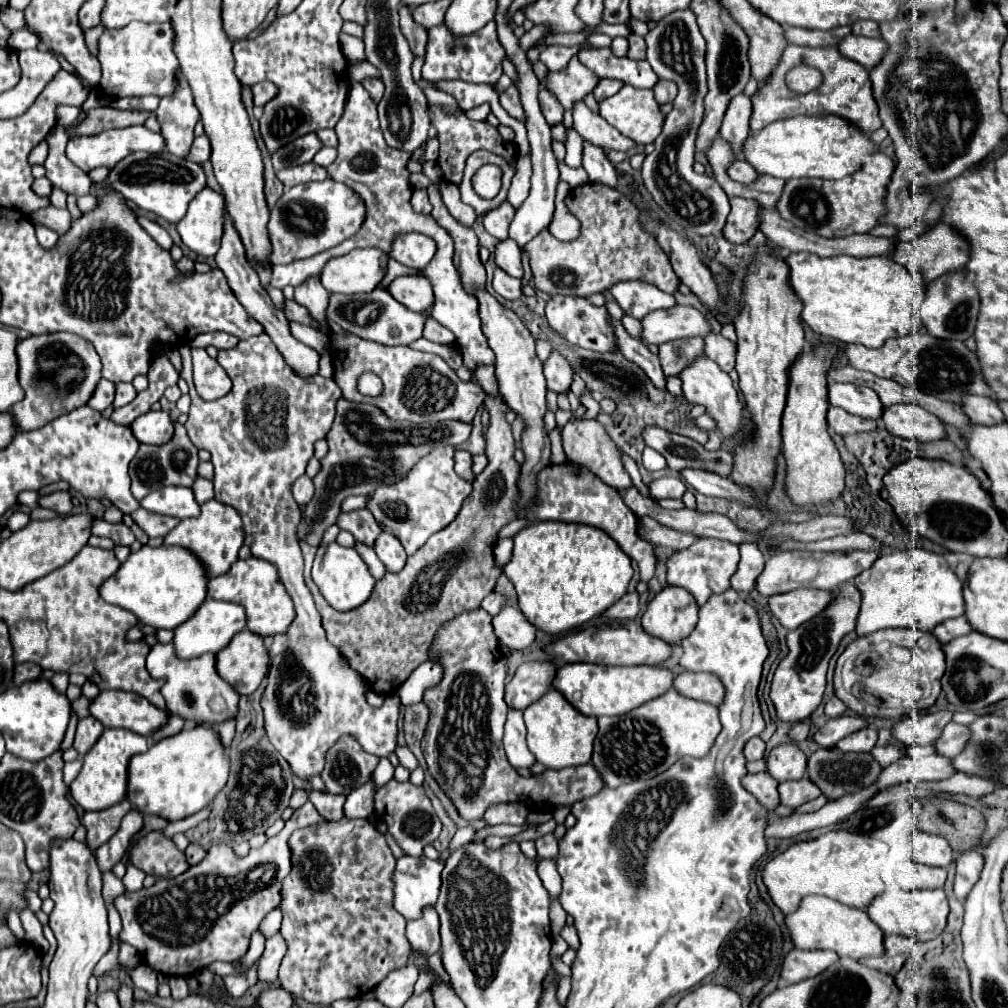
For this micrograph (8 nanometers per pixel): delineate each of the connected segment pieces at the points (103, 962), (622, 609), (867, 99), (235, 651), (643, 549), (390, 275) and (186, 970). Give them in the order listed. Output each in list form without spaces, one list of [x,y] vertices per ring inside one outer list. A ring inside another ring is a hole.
[[[112,939],[112,945],[110,945],[108,953],[106,953],[106,955],[100,959],[100,963],[96,965],[94,975],[100,977],[100,975],[104,975],[104,973],[108,973],[108,971],[114,971],[114,969],[118,969],[118,967],[120,967],[120,963],[118,963],[118,941]]]
[[[626,593],[620,601],[616,601],[608,611],[604,611],[604,617],[608,619],[634,619],[638,615],[638,593]]]
[[[788,45],[782,51],[782,57],[780,57],[776,69],[770,73],[770,77],[764,81],[764,85],[754,93],[752,105],[754,105],[754,111],[750,117],[752,133],[760,131],[764,125],[768,125],[772,121],[788,119],[794,115],[838,115],[864,133],[874,133],[876,129],[882,127],[882,121],[878,117],[878,107],[872,97],[872,85],[868,79],[868,71],[860,63],[842,57],[840,51],[832,49],[832,47],[830,49],[808,49],[808,47],[800,47],[800,45]],[[796,65],[816,67],[824,79],[820,83],[820,87],[806,95],[790,91],[784,83],[784,75]]]
[[[244,629],[216,655],[216,669],[240,695],[254,693],[268,673],[270,657],[260,635]]]
[[[548,465],[538,475],[538,497],[540,503],[530,509],[528,519],[534,521],[564,521],[564,523],[588,523],[606,531],[612,539],[618,541],[620,549],[638,563],[640,581],[648,583],[654,575],[654,551],[652,545],[638,537],[636,533],[636,515],[624,505],[618,491],[600,481],[594,473],[580,473],[578,477],[570,473],[564,465]]]
[[[390,259],[390,261],[388,261],[388,271],[386,271],[386,277],[384,277],[382,285],[384,285],[384,287],[388,287],[396,277],[400,277],[400,275],[414,275],[414,273],[418,273],[418,271],[414,271],[414,269],[410,269],[410,267],[400,265],[398,261]]]
[[[306,801],[294,815],[286,821],[284,829],[270,837],[262,847],[250,849],[250,853],[238,859],[228,845],[212,845],[208,855],[198,863],[192,865],[184,875],[174,879],[160,879],[150,889],[140,889],[134,893],[120,895],[114,905],[122,917],[122,931],[118,935],[120,941],[132,945],[142,955],[148,953],[148,965],[166,975],[180,975],[188,977],[194,975],[198,969],[208,967],[214,961],[236,961],[248,951],[250,935],[258,929],[260,921],[266,917],[268,911],[276,909],[280,903],[280,887],[282,879],[290,873],[290,849],[288,837],[292,831],[300,827],[308,827],[312,823],[322,823],[324,819],[318,815],[316,807]]]

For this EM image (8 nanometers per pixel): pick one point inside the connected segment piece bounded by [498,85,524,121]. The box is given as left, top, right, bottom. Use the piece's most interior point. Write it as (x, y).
(509, 100)

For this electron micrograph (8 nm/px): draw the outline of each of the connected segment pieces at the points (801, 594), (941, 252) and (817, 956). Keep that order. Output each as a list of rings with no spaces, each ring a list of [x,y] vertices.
[[[798,589],[770,597],[770,613],[786,627],[798,629],[802,623],[820,615],[826,605],[832,605],[836,593],[820,589]]]
[[[936,223],[930,231],[920,235],[916,241],[896,243],[896,247],[892,251],[892,261],[896,261],[898,265],[904,265],[914,275],[920,273],[920,277],[924,277],[924,285],[928,285],[946,273],[964,269],[964,265],[968,263],[968,243],[952,227],[948,227],[944,223]]]
[[[792,949],[782,963],[780,977],[784,983],[800,983],[806,977],[814,977],[816,973],[822,973],[824,969],[828,969],[828,965],[836,961],[838,961],[838,955],[832,951]]]

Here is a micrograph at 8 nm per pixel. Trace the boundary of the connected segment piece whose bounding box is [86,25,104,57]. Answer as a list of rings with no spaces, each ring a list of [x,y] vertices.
[[[102,25],[94,27],[92,31],[86,31],[86,45],[88,45],[88,51],[92,51],[94,57],[96,57],[96,53],[98,53],[98,39],[100,39],[102,31],[104,31]]]

